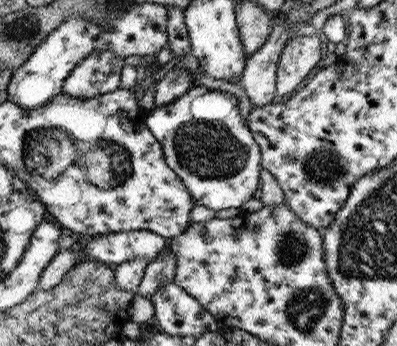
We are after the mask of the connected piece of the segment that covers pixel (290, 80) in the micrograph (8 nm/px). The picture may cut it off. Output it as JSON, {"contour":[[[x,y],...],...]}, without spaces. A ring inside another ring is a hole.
{"contour":[[[311,33],[311,37],[295,36],[286,41],[276,64],[276,95],[295,92],[297,85],[311,73],[321,60],[321,41]]]}

